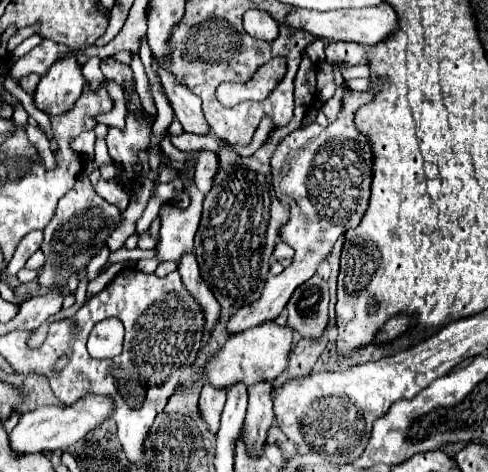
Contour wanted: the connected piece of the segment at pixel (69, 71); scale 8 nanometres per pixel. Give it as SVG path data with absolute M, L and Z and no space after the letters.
M74 54L56 60L40 78L34 102L46 114L62 114L74 106L84 86L82 64Z

